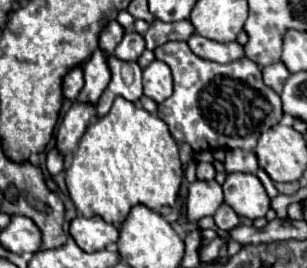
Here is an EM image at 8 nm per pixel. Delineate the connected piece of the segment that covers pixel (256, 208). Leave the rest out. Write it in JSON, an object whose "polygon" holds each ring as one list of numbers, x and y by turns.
{"polygon":[[227,174,223,184,223,198,239,216,255,220,263,218,269,210,269,196,255,174]]}

